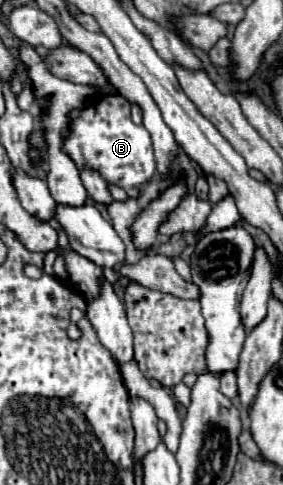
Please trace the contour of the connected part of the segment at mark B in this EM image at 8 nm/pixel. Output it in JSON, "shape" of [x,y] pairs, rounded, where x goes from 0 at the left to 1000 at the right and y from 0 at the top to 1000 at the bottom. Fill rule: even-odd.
{"shape":[[[406,194],[364,198],[307,223],[251,231],[251,276],[230,289],[223,309],[265,330],[279,351],[350,351],[378,375],[428,384],[456,404],[491,404],[491,388],[548,359],[548,322],[527,272],[505,260],[470,256],[456,223],[463,214]]]}

